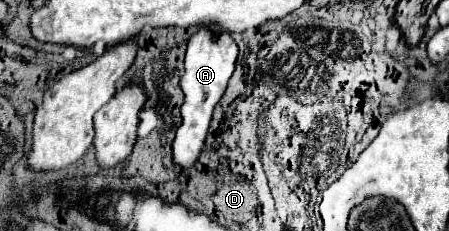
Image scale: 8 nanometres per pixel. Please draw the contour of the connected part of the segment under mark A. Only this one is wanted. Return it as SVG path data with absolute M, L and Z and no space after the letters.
M199 29L187 43L185 55L185 71L181 75L181 89L185 93L185 103L181 105L183 123L177 129L173 139L173 163L183 169L195 167L207 139L207 129L211 123L211 115L219 99L225 95L227 81L233 75L237 61L237 43L229 33L213 33L211 29Z

